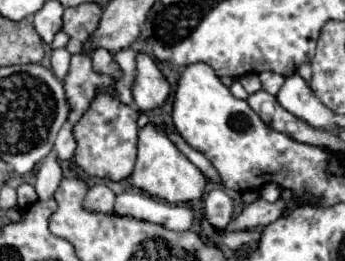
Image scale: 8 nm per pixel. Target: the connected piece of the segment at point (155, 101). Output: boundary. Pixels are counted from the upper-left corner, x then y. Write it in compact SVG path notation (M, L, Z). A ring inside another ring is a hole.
M149 54L137 56L137 78L133 84L133 98L141 112L159 108L171 94L171 86Z

